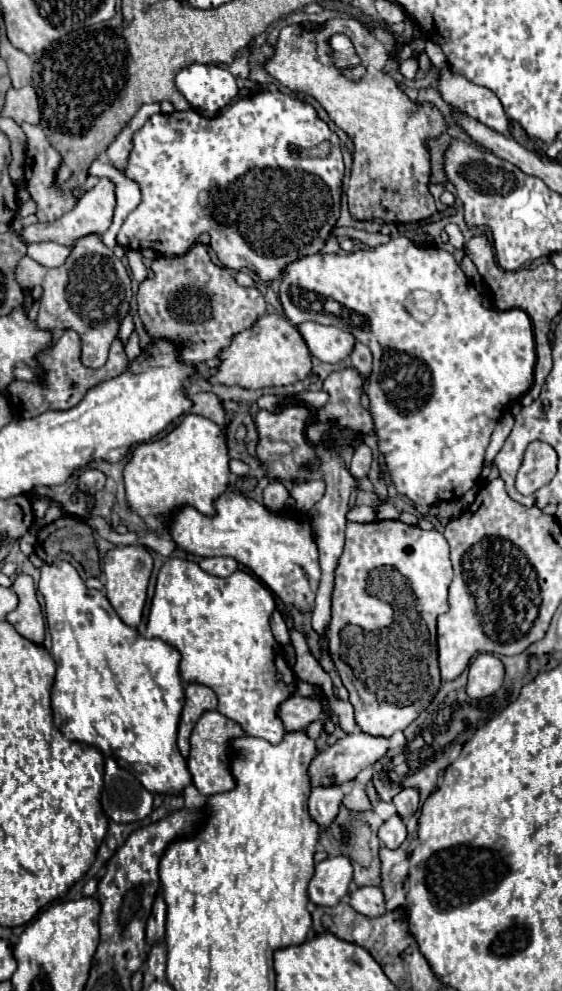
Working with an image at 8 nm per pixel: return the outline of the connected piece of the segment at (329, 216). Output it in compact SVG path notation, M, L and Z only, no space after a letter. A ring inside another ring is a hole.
M279 90L275 92L257 92L251 94L247 98L237 100L235 104L231 104L227 110L223 110L219 116L215 118L203 118L201 114L197 114L195 110L187 110L187 112L173 112L173 114L155 114L147 120L147 124L135 132L133 136L133 152L131 152L131 160L127 166L127 178L131 178L133 182L139 184L141 188L141 204L127 216L127 220L123 222L119 234L117 234L117 242L123 248L129 250L141 250L141 248L153 248L157 254L163 256L181 256L185 254L201 234L209 234L211 236L211 248L215 250L219 262L225 268L231 270L241 270L241 268L249 268L251 272L255 272L263 282L273 282L277 280L283 270L287 268L287 264L295 262L301 256L311 256L321 252L321 248L325 246L327 238L331 236L337 220L339 220L339 204L341 204L341 184L344 176L344 162L341 151L340 140L335 132L319 118L315 106L311 102L293 98L291 94L283 94ZM331 140L333 148L329 152L329 156L319 156L319 146L323 142Z

